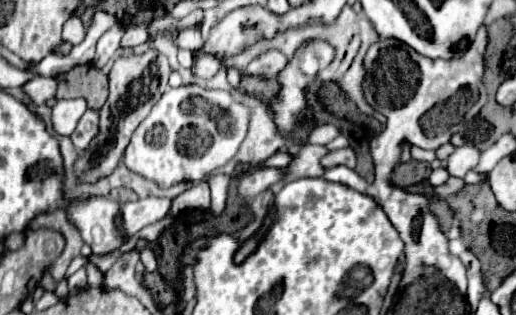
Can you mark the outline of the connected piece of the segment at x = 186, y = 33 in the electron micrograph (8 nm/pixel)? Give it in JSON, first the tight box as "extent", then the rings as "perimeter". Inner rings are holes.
{"extent":[175,29,203,49],"perimeter":[[[179,29],[175,35],[175,45],[181,49],[199,49],[203,45],[203,35],[195,29]]]}

